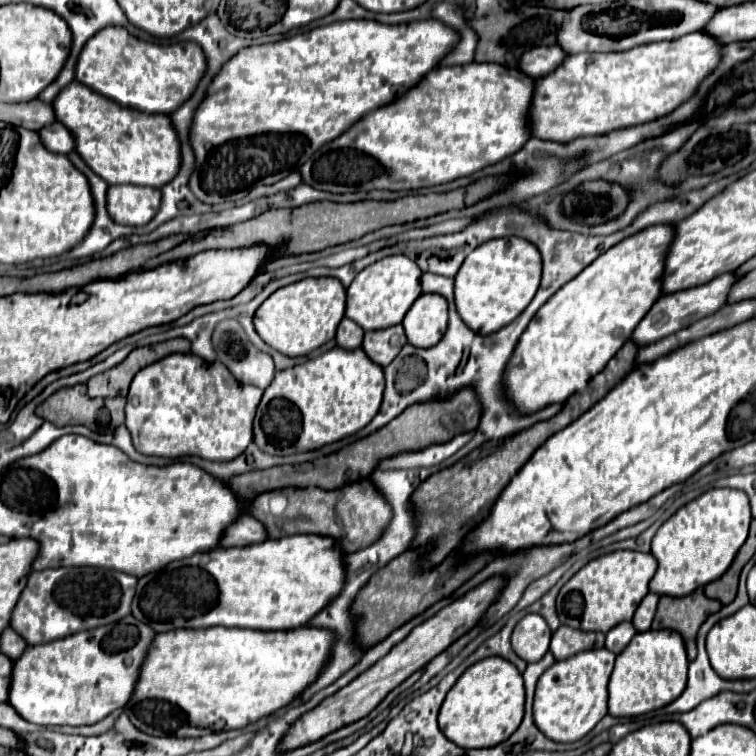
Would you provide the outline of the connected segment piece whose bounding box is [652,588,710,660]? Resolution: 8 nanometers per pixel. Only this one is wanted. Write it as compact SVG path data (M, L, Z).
M702 588L682 598L660 596L660 604L658 604L658 612L652 622L652 628L670 628L680 632L688 650L688 660L694 660L696 634L700 624L708 616L708 606L710 606L710 598L704 594Z

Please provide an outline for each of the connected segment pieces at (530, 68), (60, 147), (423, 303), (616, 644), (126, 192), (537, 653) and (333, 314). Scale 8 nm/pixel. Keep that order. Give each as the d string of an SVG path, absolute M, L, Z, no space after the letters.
M538 46L538 48L528 50L522 56L520 68L522 68L522 72L526 72L528 76L534 76L538 80L538 78L554 72L566 58L568 58L568 54L562 52L562 48L558 48L558 46Z
M60 122L50 124L50 128L42 128L40 136L42 136L42 142L46 144L46 148L50 148L50 152L68 154L74 150L74 136Z
M422 294L402 320L406 338L418 348L438 344L448 326L448 302L440 294Z
M622 622L606 634L606 648L614 654L620 654L628 646L628 642L634 638L634 634L636 634L634 624L632 622Z
M110 186L108 188L108 212L114 222L124 226L148 224L160 208L162 192L142 186Z
M526 614L512 632L512 648L526 662L536 662L548 652L552 630L540 614Z
M304 278L300 282L278 288L270 294L254 314L254 328L260 338L286 356L306 356L330 338L334 338L344 318L346 288L334 278Z

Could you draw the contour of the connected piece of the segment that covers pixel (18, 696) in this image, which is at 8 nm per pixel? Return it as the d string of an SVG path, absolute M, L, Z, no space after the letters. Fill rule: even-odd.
M126 616L118 624L108 624L102 628L94 628L90 632L78 632L62 640L52 640L50 644L28 646L24 654L14 662L8 704L12 704L24 720L38 726L96 724L130 702L140 678L142 660L146 658L154 638L156 632L154 628L150 628L150 624L140 622L134 616Z

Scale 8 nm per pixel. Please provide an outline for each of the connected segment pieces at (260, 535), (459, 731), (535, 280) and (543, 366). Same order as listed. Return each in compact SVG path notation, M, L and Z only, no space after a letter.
M242 516L230 532L226 532L226 540L222 540L222 546L250 546L256 542L264 542L268 538L266 528L260 524L260 520L254 520L252 516Z
M490 656L472 664L446 694L438 724L448 740L462 748L488 748L504 742L524 718L524 680L514 664Z
M518 236L494 238L472 250L458 270L454 286L458 314L464 318L466 326L470 326L478 334L498 332L514 318L518 318L522 310L532 302L540 286L540 278L542 256L538 246Z
M674 224L640 230L600 254L574 280L564 284L532 318L506 368L506 394L522 414L552 402L566 402L604 370L608 360L630 340L634 328L662 296L664 264L674 242Z

